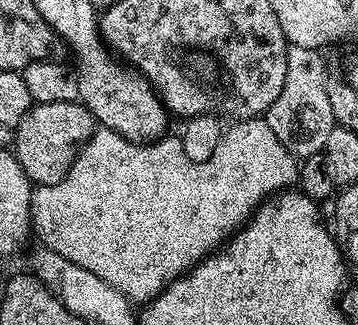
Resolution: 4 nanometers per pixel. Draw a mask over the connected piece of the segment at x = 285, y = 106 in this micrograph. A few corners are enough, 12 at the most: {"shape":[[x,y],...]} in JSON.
{"shape":[[290,46],[265,115],[294,157],[322,153],[336,126],[323,54]]}

